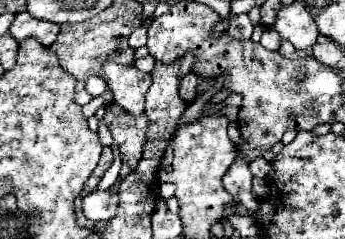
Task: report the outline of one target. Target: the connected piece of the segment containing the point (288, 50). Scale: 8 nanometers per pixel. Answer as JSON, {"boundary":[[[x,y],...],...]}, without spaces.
{"boundary":[[[284,42],[278,52],[282,56],[286,56],[286,58],[304,58],[304,56],[310,56],[312,54],[312,48],[308,48],[308,50],[296,50],[290,42]]]}

